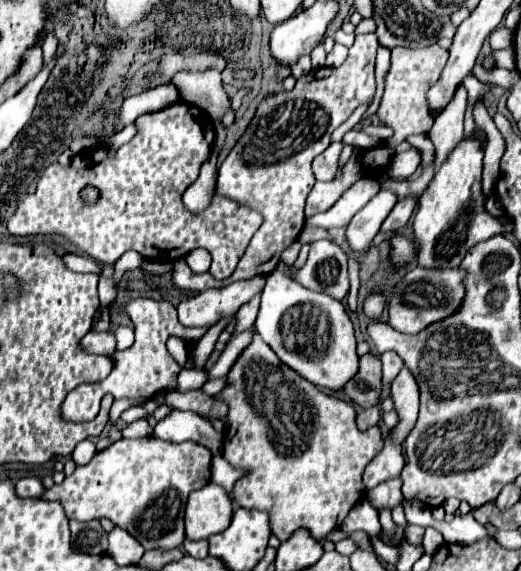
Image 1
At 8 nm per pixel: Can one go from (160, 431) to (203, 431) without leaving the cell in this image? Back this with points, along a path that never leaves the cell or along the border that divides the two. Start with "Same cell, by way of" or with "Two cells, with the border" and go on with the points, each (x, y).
Same cell, by way of (197, 421)

